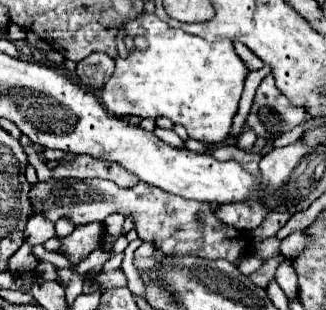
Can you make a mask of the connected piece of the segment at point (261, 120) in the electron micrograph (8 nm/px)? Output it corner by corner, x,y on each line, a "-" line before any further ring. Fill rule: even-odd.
266,75
260,83
254,105
248,113
244,127
256,131
258,137
274,141
276,137
292,131
296,125
306,121
306,111
294,107
274,85
274,77

